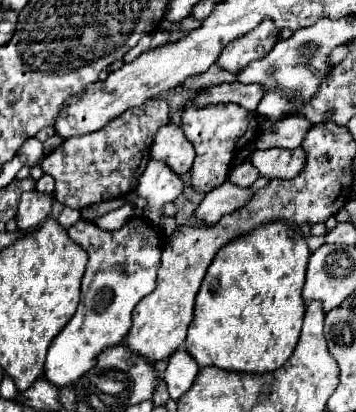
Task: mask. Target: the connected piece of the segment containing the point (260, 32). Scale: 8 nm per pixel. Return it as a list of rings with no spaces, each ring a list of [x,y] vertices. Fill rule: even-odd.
[[[264,18],[264,22],[256,26],[250,34],[244,34],[242,38],[228,42],[218,58],[218,64],[220,68],[236,74],[250,62],[264,58],[276,42],[278,42],[278,28],[270,18]]]

